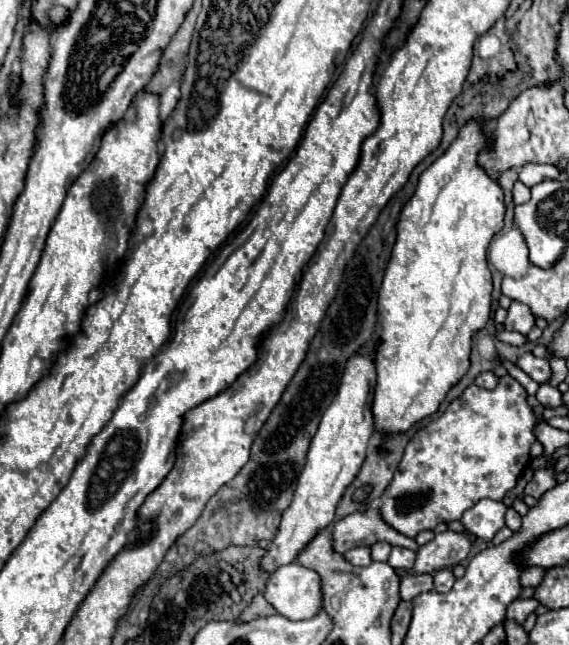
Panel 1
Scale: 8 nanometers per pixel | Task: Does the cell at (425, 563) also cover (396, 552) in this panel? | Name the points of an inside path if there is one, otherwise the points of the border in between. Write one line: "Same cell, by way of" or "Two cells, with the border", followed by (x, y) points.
Two cells, with the border (397, 570), (409, 570), (410, 568), (413, 568), (417, 558), (417, 552)

